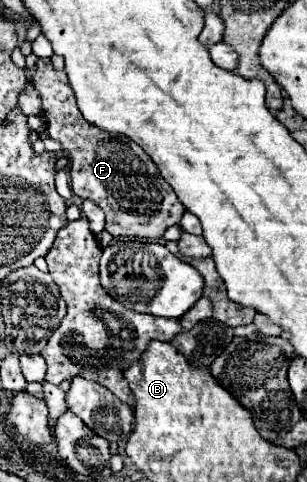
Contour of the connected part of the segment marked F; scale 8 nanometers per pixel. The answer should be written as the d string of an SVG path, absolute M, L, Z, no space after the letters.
M38 60L32 84L42 100L46 132L50 124L50 138L64 146L70 158L70 188L80 198L94 200L106 214L106 230L114 238L154 240L162 238L164 230L176 224L186 212L170 184L154 170L154 164L144 160L144 150L122 134L108 134L80 116L74 92L64 76L50 60Z

